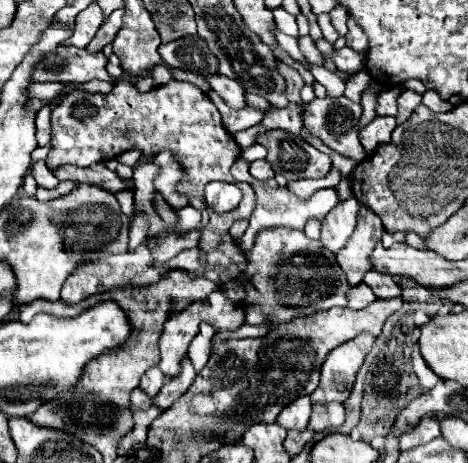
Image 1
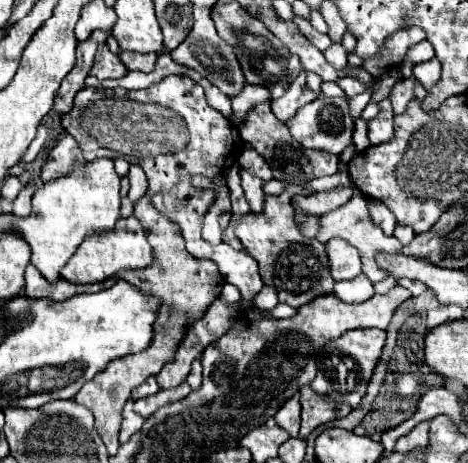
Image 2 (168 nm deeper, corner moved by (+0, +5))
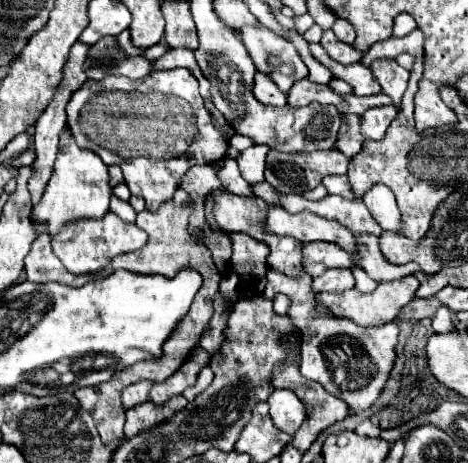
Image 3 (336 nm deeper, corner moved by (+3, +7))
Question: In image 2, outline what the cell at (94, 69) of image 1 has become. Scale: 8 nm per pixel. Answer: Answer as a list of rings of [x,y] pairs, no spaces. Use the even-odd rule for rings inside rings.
[[[100,45],[98,47],[98,53],[96,53],[96,61],[92,65],[92,71],[90,75],[98,77],[100,81],[102,79],[118,79],[126,73],[128,69],[122,65],[122,61],[118,59],[118,55],[114,55],[106,45]]]

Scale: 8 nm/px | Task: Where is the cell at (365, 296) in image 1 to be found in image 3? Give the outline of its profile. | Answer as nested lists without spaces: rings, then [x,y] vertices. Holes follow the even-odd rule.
[[[353,267],[353,275],[355,275],[355,287],[359,289],[359,291],[363,291],[363,293],[371,293],[375,287],[377,287],[377,283],[363,271],[363,269],[359,269],[359,267]]]

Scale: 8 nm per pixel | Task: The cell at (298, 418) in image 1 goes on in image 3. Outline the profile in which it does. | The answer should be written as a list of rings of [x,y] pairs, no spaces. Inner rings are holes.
[[[275,389],[267,399],[267,403],[269,403],[273,425],[289,435],[293,435],[307,417],[305,405],[289,389]]]

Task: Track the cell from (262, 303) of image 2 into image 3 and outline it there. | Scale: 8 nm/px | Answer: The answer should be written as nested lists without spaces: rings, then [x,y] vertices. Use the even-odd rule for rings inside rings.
[[[269,269],[263,295],[273,299],[277,293],[283,293],[291,299],[287,315],[303,335],[301,375],[305,379],[321,383],[329,393],[341,397],[351,409],[365,411],[375,403],[389,379],[389,373],[397,359],[399,327],[397,323],[387,323],[381,327],[359,327],[353,321],[335,317],[329,309],[323,309],[323,305],[315,301],[317,293],[315,289],[311,289],[311,281],[313,277],[307,273],[303,273],[303,277],[285,277],[283,273],[275,273],[273,269]]]

